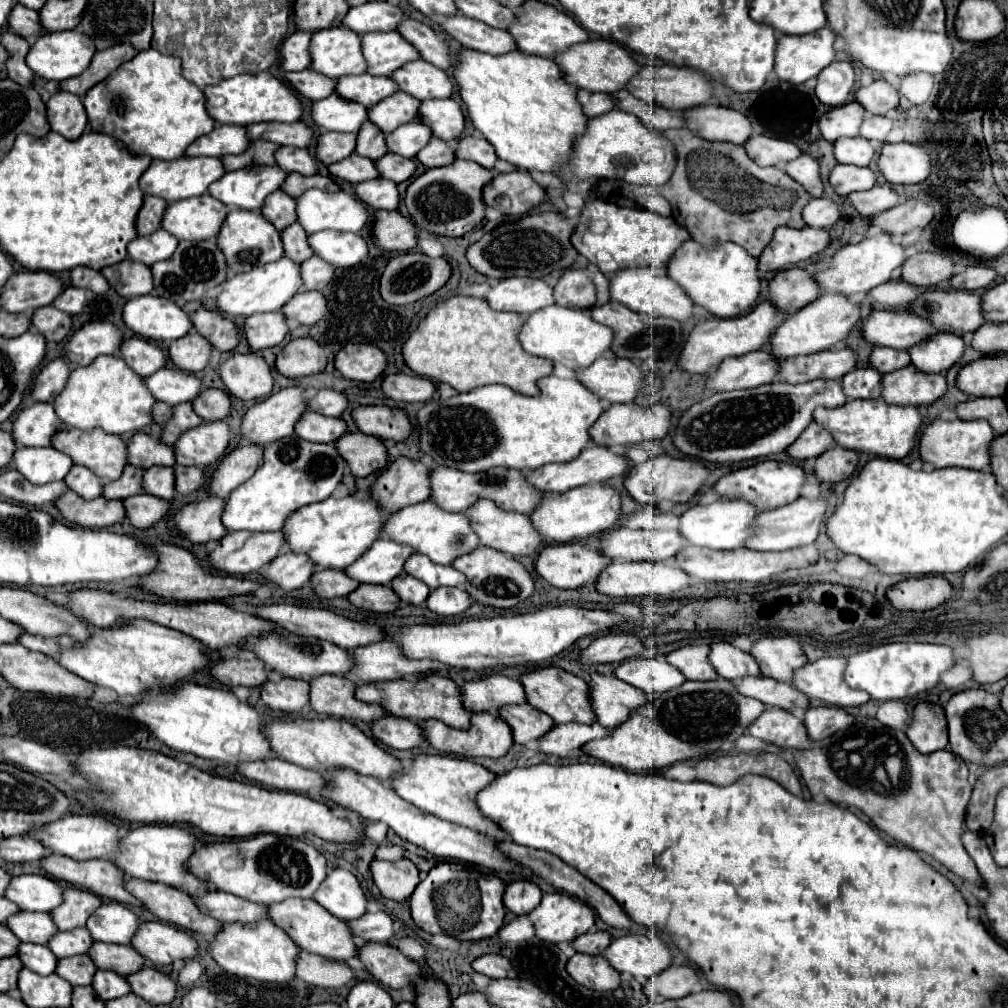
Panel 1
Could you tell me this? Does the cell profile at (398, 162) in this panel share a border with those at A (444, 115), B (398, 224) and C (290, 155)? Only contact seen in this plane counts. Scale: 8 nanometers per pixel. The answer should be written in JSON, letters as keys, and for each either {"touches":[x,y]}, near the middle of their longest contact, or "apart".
{"A":"apart","B":"apart","C":"apart"}

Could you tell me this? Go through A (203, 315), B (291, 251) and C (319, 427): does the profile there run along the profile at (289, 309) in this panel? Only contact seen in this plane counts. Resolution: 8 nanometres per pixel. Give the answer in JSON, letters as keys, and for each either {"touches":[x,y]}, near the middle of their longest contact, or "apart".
{"A":"apart","B":"apart","C":"apart"}

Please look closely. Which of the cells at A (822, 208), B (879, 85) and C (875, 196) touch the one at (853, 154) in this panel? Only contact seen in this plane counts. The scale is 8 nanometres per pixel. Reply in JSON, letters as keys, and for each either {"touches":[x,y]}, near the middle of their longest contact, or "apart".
{"A":"apart","B":"apart","C":"apart"}

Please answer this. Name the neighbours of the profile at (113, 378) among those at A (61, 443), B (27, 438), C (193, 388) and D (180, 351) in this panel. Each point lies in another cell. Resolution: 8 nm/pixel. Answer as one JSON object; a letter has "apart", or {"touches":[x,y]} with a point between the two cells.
{"A":{"touches":[93,430]},"B":{"touches":[58,416]},"C":{"touches":[147,389]},"D":"apart"}

